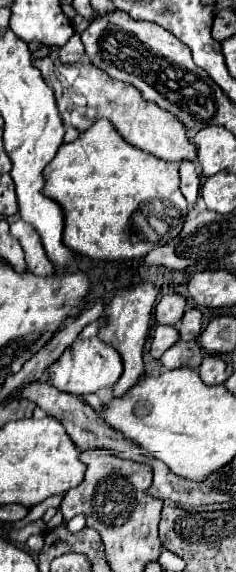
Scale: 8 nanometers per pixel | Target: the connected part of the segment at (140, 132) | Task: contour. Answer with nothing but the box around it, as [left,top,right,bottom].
[34,57,196,161]

